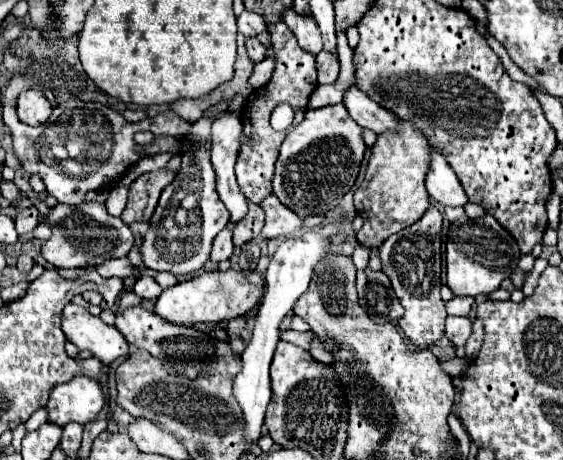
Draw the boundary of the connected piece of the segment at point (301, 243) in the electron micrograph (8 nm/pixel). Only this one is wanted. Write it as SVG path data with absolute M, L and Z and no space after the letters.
M334 220L334 222L322 224L316 232L306 232L300 238L288 238L278 246L276 254L270 260L268 272L264 276L264 280L266 280L264 296L262 296L256 316L254 316L256 324L252 330L252 338L246 342L246 350L242 352L242 370L234 378L234 398L238 398L238 404L244 414L244 440L248 444L252 444L260 438L264 414L266 414L266 408L272 398L268 370L270 370L272 354L280 340L280 324L292 312L294 302L298 302L298 298L306 292L306 288L314 276L316 264L322 262L330 254L332 236L338 230L340 230L340 220Z

